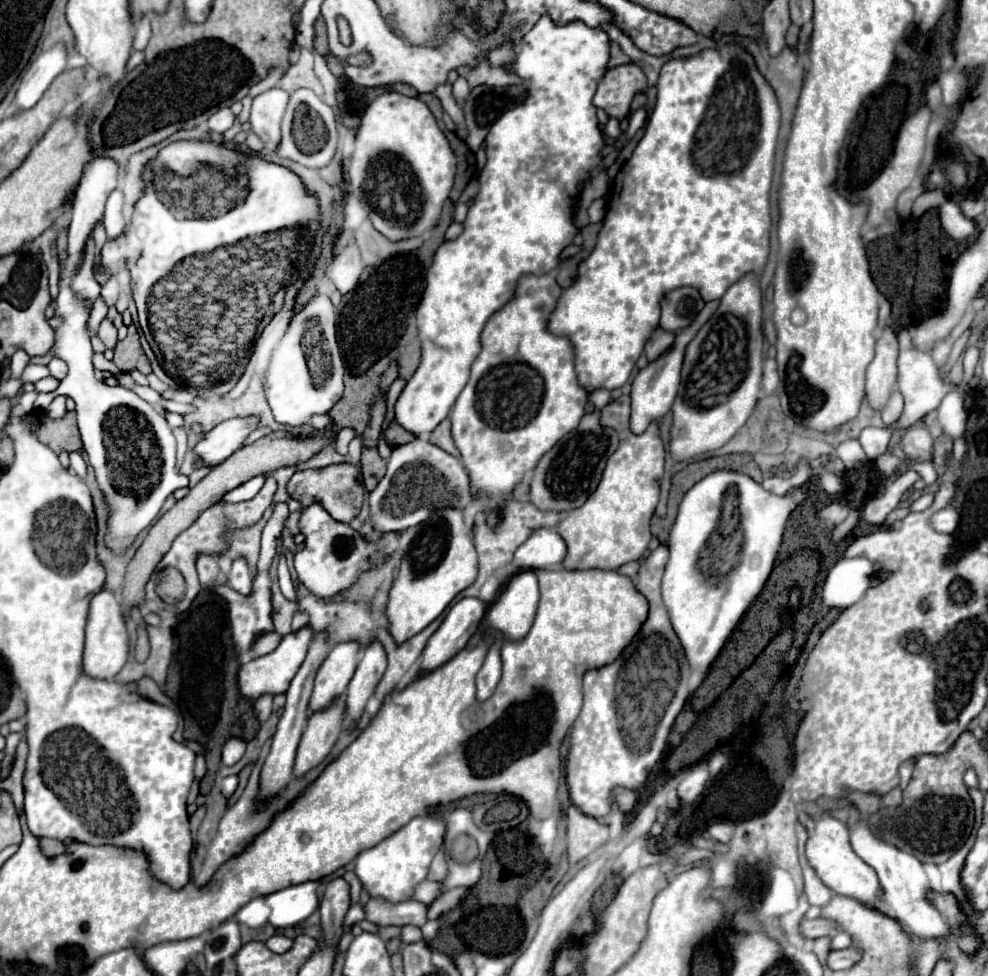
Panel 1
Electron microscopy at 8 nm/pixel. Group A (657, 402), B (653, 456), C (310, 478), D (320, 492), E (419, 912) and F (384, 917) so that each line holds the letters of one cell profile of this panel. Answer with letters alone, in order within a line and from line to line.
A
B
C D
E F

